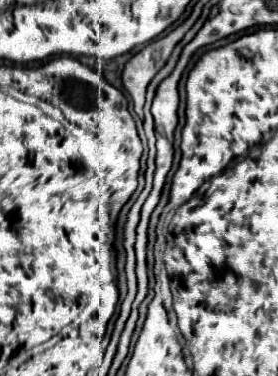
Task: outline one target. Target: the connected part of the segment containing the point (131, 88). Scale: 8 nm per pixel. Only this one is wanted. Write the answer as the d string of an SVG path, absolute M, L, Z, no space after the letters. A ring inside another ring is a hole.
M187 17L179 27L169 31L165 37L151 41L141 51L137 51L123 69L123 87L133 99L135 113L143 117L143 105L145 105L145 89L149 81L155 77L155 73L167 63L173 47L183 39L183 35L189 31L193 17Z

